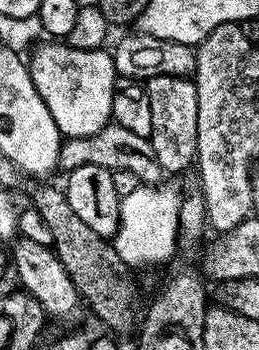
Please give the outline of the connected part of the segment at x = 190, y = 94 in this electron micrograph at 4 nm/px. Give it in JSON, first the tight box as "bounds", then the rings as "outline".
{"bounds":[145,76,198,173],"outline":[[[157,76],[145,81],[148,90],[148,102],[152,105],[152,134],[148,137],[152,150],[156,154],[156,162],[160,162],[163,173],[182,172],[195,163],[196,122],[198,121],[198,95],[193,79],[184,76]]]}

